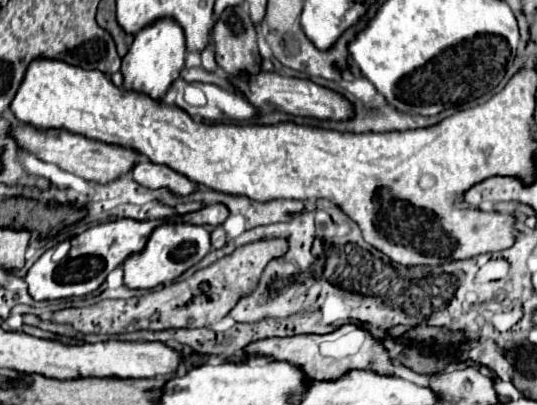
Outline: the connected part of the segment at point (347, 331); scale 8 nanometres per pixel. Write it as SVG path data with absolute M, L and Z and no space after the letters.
M343 324L327 334L303 334L291 338L265 338L259 342L251 342L243 348L249 358L273 358L287 360L293 366L299 366L307 378L313 380L335 380L343 378L347 370L371 370L377 374L391 376L393 360L389 352L383 348L383 340L373 336L369 330L363 330L357 324Z

